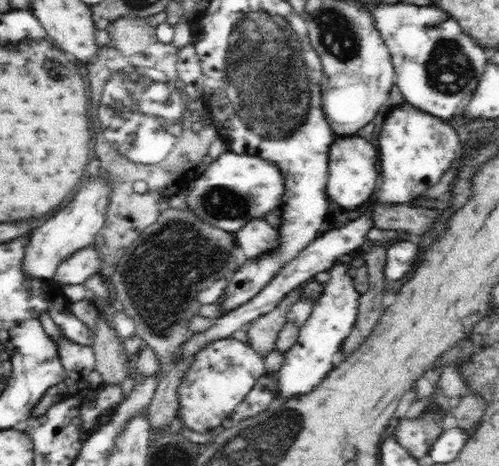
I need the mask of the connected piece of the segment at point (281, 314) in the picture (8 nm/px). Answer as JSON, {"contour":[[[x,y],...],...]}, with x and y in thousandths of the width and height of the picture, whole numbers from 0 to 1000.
{"contour":[[[603,614],[585,622],[545,667],[493,695],[499,740],[529,762],[551,745],[561,708],[581,678],[581,659],[601,644]]]}

